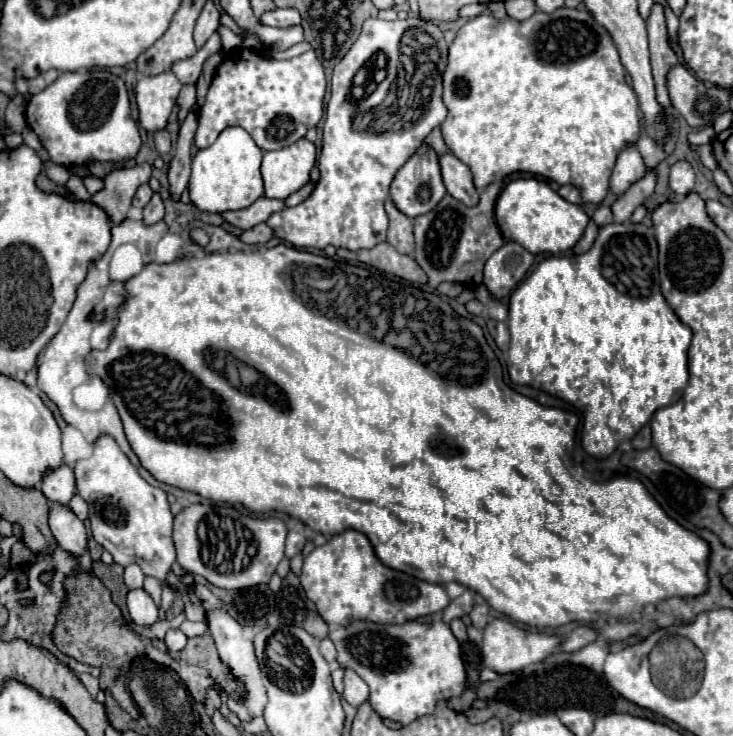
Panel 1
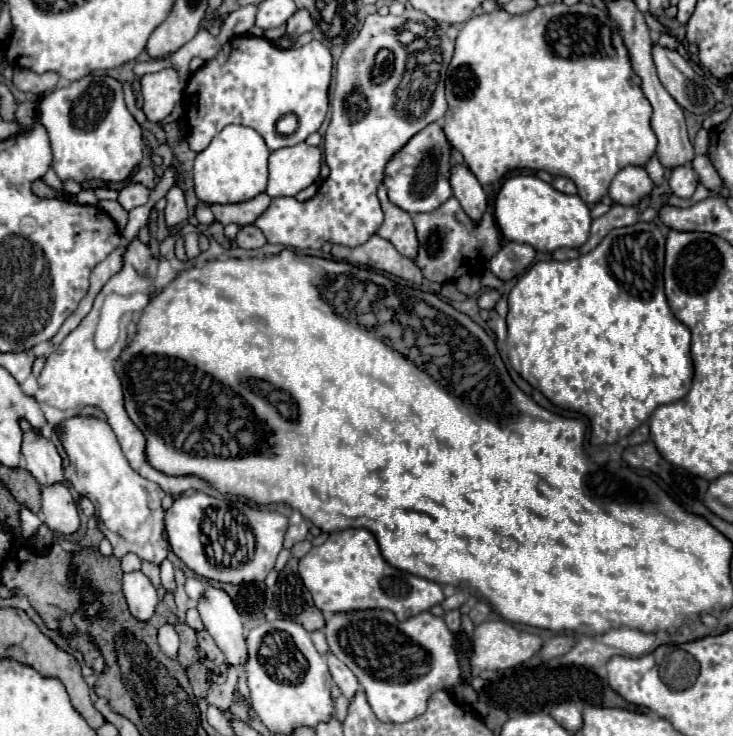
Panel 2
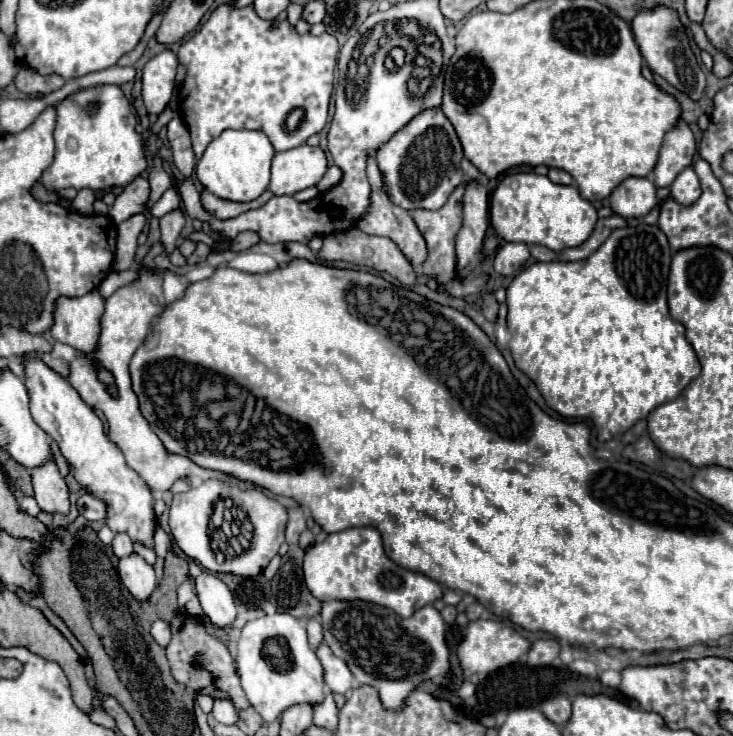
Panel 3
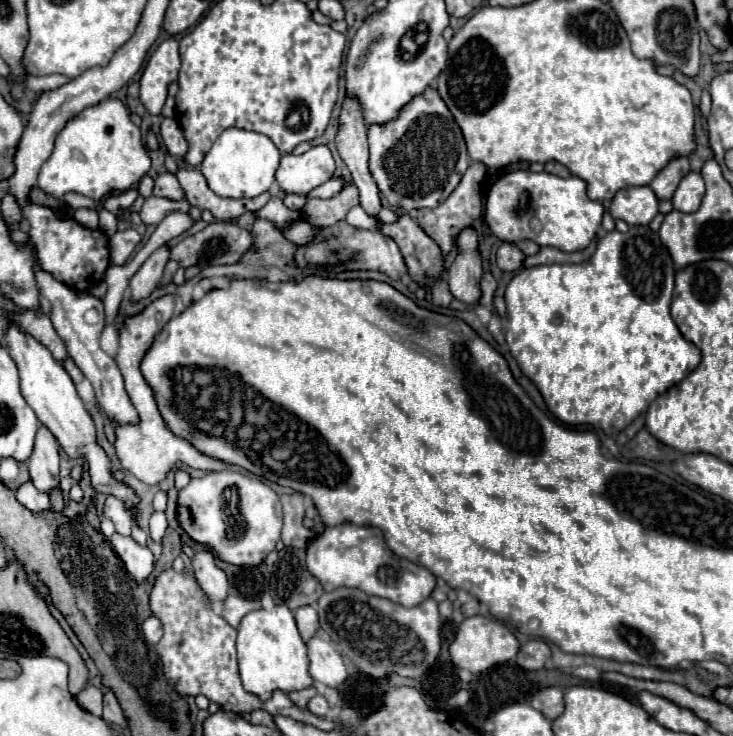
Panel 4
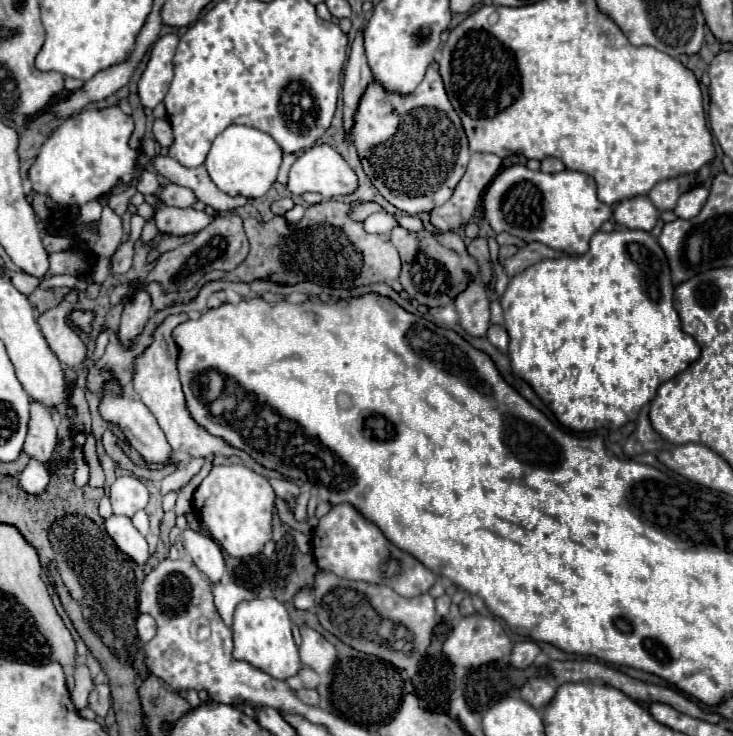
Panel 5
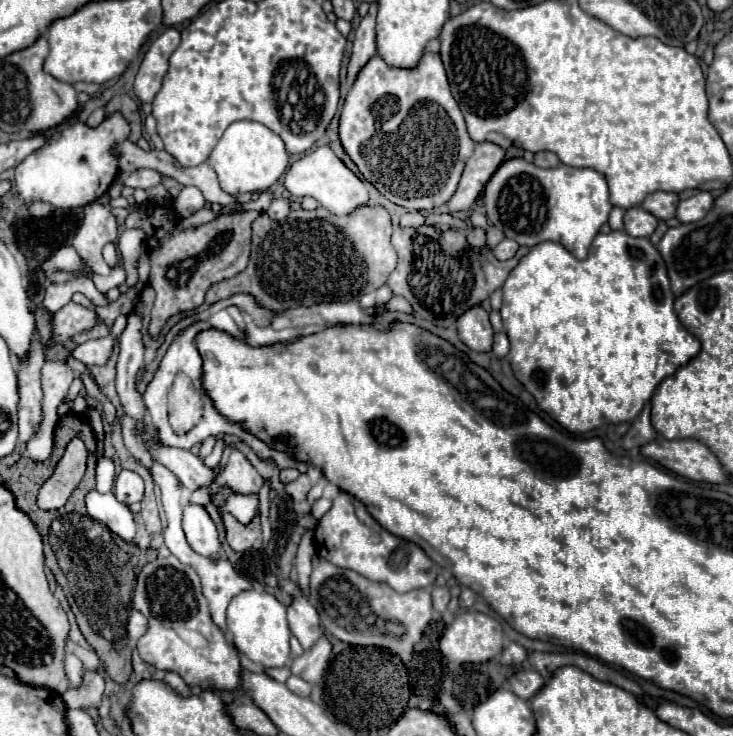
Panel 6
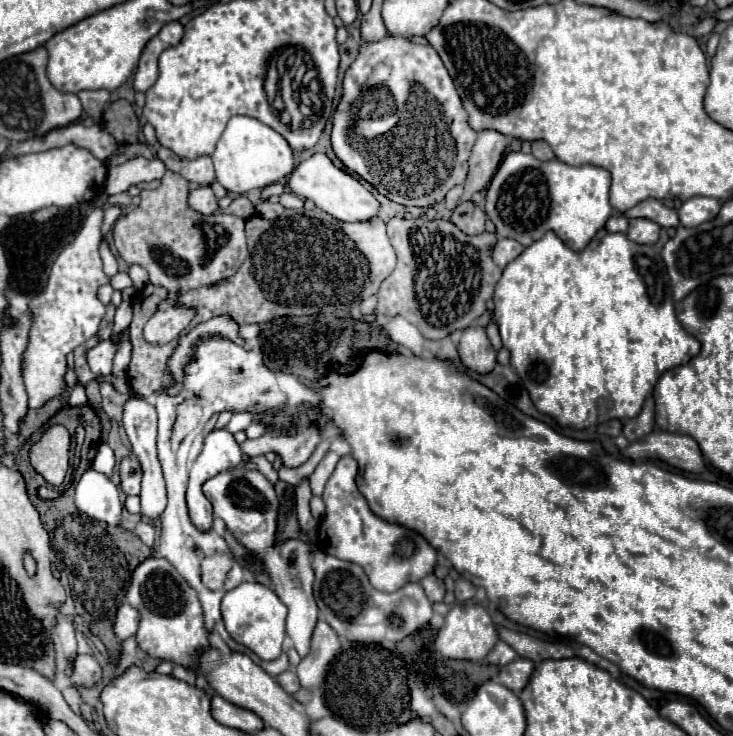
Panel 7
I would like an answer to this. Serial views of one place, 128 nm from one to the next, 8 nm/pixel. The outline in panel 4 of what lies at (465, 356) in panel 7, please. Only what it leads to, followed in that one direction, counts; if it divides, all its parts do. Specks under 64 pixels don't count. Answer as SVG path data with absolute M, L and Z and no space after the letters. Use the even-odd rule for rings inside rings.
M464 228L458 238L460 252L448 270L448 286L456 300L476 306L480 302L480 278L482 278L482 260L478 254L478 240L474 228Z

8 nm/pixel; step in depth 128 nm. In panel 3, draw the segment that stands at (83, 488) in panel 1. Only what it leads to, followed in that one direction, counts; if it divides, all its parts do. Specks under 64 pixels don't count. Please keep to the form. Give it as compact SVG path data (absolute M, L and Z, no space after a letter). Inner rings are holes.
M24 356L24 376L32 402L32 418L46 434L56 440L80 486L108 504L108 526L114 532L126 532L134 542L144 542L146 546L154 548L152 536L156 528L156 516L152 508L152 492L148 484L144 484L144 480L140 480L132 468L128 468L124 454L116 448L116 444L108 440L94 410L84 404L80 394L70 386L66 378L48 368L38 356Z

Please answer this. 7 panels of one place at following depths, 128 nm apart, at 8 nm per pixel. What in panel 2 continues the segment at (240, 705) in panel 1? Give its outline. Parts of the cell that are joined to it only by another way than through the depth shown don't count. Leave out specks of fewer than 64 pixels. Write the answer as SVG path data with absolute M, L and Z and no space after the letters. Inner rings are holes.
M208 584L198 600L198 612L226 660L230 664L244 664L244 626L232 598L222 588Z

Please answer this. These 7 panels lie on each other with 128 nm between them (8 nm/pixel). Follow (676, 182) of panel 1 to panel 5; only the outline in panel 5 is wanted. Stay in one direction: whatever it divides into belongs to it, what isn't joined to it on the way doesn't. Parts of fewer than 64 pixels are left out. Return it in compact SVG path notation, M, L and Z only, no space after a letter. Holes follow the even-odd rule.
M696 186L692 190L688 190L684 196L680 196L676 208L674 208L674 214L678 218L684 218L684 220L690 220L694 216L700 214L702 206L706 204L708 200L708 190L704 186Z

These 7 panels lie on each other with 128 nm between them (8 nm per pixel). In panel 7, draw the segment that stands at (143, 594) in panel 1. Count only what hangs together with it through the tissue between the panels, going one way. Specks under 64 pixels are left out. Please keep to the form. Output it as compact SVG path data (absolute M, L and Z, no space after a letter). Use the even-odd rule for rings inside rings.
M92 466L82 472L76 484L74 504L92 520L120 524L122 504L118 498L118 488L106 474L96 472Z

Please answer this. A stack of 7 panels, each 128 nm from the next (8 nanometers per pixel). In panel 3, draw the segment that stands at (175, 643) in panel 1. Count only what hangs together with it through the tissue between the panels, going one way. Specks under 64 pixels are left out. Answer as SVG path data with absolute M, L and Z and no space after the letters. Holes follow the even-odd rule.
M156 620L154 624L152 624L152 628L150 628L150 634L152 634L152 638L162 646L162 648L166 648L168 646L168 642L170 642L170 626L168 626L168 622L164 622L164 620Z

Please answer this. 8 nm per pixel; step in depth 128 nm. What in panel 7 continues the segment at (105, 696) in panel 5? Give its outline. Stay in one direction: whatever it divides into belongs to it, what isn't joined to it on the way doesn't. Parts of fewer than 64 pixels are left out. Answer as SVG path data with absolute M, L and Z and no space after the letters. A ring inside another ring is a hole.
M78 654L74 666L76 670L70 678L74 686L90 686L102 676L102 666L92 654Z

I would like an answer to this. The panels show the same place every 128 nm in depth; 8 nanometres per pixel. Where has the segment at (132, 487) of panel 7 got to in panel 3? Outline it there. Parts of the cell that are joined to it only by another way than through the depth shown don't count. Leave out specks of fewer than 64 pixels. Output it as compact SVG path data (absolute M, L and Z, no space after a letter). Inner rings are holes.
M84 492L80 498L78 498L78 502L76 502L76 508L78 508L78 512L86 518L86 520L104 520L106 516L108 516L108 506L106 506L106 502L104 500L100 500L100 498L96 498L96 496L92 496L92 494L88 494L88 492ZM118 532L118 534L116 534L116 544L112 544L112 548L114 548L114 554L116 554L118 558L128 556L128 554L134 552L134 550L132 550L132 540L130 540L128 534L124 534L124 532Z

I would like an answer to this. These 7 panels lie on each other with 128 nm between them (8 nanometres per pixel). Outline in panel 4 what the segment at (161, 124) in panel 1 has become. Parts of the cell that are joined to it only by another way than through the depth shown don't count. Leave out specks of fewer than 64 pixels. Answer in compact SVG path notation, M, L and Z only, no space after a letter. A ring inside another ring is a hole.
M168 38L152 52L140 78L140 100L150 114L160 114L168 96L168 86L178 76L178 68L178 42L174 38Z

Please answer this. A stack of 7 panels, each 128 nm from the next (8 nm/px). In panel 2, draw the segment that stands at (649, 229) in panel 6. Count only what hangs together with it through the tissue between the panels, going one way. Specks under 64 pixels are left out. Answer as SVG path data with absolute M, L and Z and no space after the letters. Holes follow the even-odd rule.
M626 166L610 184L610 198L622 206L638 206L652 192L654 184L644 168Z

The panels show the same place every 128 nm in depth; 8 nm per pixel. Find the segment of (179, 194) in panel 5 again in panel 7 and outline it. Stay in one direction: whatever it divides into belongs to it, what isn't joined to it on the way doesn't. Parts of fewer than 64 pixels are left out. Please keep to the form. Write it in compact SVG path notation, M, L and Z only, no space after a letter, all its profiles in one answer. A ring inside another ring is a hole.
M206 186L206 188L196 188L190 192L190 198L188 198L190 206L200 212L200 214L212 214L218 210L218 198L214 196L212 188Z

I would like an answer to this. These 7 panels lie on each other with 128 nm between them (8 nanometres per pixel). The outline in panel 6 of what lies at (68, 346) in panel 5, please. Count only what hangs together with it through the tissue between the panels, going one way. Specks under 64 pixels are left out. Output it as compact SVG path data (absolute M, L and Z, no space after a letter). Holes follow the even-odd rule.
M124 314L118 316L116 324L112 326L110 334L106 338L98 338L98 340L88 340L80 346L76 346L72 350L72 356L78 358L80 362L84 362L86 366L104 366L108 362L108 358L112 356L112 348L114 344L120 340L120 334L126 328L126 318Z

